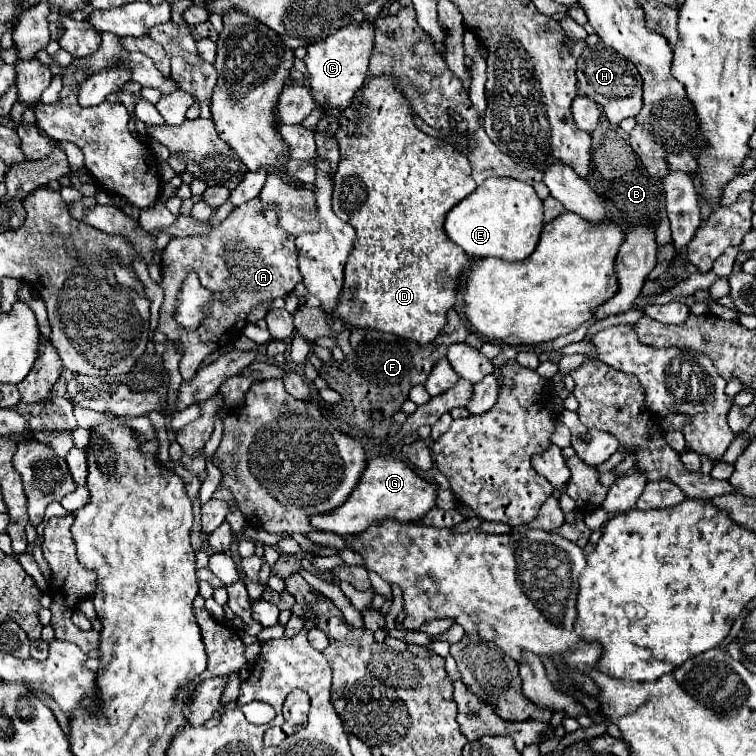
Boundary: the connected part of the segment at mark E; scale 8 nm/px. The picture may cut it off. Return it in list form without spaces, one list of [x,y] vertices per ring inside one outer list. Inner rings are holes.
[[[502,177],[486,179],[474,193],[456,203],[444,219],[448,239],[470,257],[498,257],[504,261],[524,261],[536,249],[542,227],[542,201],[534,187]]]

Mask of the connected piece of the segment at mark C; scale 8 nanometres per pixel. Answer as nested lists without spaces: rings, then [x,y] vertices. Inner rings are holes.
[[[362,23],[342,27],[326,41],[306,47],[308,53],[304,57],[304,63],[310,75],[310,93],[324,111],[330,109],[344,111],[354,93],[362,87],[364,79],[368,77],[368,57],[372,51],[372,39],[374,39],[374,27],[370,23]]]

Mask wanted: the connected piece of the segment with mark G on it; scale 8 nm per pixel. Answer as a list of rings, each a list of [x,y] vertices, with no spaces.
[[[378,455],[366,461],[366,471],[360,475],[358,485],[348,495],[346,503],[336,507],[334,511],[326,515],[314,515],[310,517],[310,523],[318,531],[336,533],[336,535],[360,535],[370,525],[394,519],[400,523],[408,523],[414,519],[424,517],[434,505],[436,505],[436,491],[438,487],[418,477],[406,463],[400,459],[394,459],[390,455]]]

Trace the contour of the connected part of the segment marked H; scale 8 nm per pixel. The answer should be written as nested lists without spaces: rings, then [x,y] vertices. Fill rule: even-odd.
[[[602,41],[586,47],[586,51],[578,59],[578,87],[586,97],[594,99],[600,105],[604,115],[612,125],[618,125],[622,119],[636,117],[642,109],[642,77],[632,61],[616,53],[612,47],[606,47]]]

